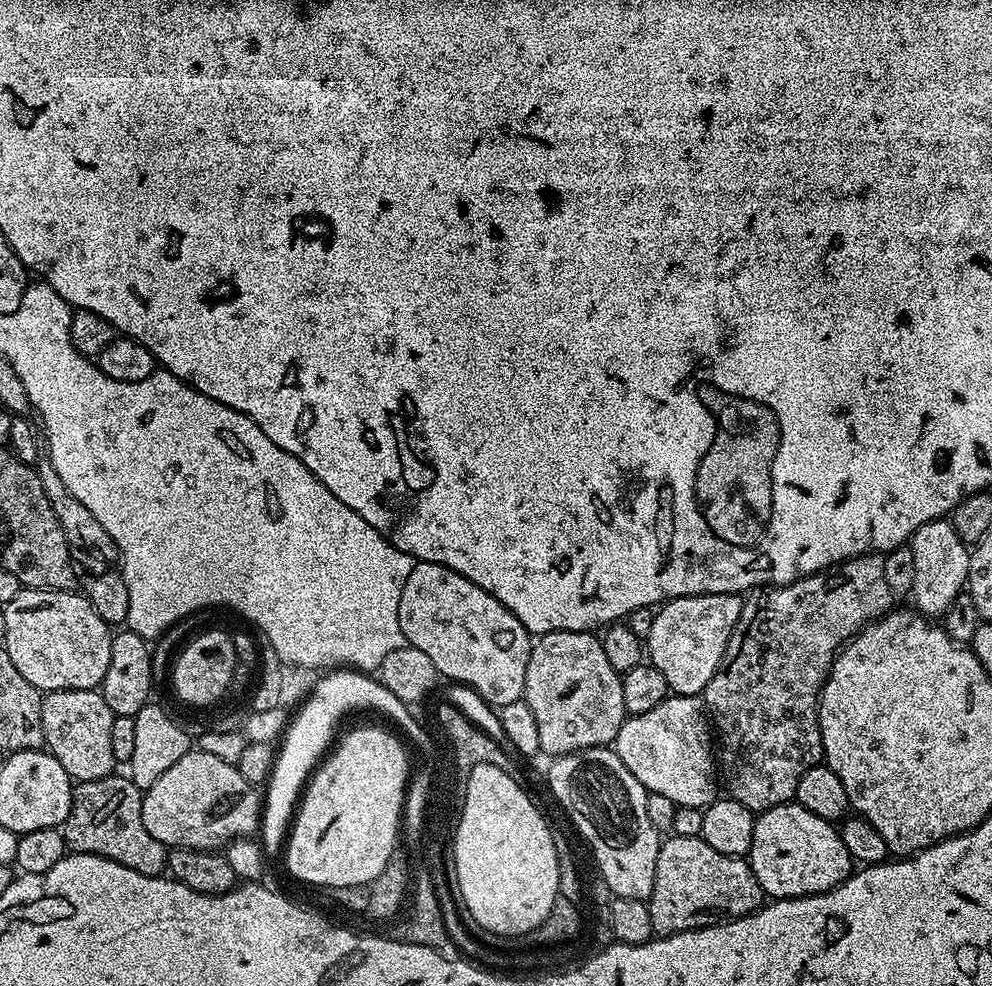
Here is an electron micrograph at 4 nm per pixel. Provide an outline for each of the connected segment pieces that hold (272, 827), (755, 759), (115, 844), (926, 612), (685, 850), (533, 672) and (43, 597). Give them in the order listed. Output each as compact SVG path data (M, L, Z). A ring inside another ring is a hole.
M332 670L317 679L312 690L308 692L306 699L299 705L300 713L297 716L295 713L291 717L290 723L279 741L276 765L273 766L272 777L266 785L268 793L265 791L262 796L262 819L258 829L258 840L269 857L276 856L279 852L281 855L285 851L290 825L294 819L302 789L307 785L314 769L321 763L322 757L329 751L326 742L334 742L337 739L338 731L336 732L336 727L339 726L340 719L347 712L356 712L359 708L368 710L373 706L384 706L384 710L385 708L392 708L392 712L396 712L396 716L400 718L400 707L404 703L398 698L394 698L394 694L388 696L388 693L390 693L390 690L380 692L379 679L355 670Z
M880 554L855 556L852 560L845 560L844 563L837 564L825 571L815 572L813 576L807 576L789 584L757 588L744 596L742 614L730 634L728 645L722 654L722 662L718 666L714 678L710 678L710 682L702 693L704 706L710 717L711 727L714 729L714 736L718 741L718 772L722 777L723 787L724 784L728 787L727 795L731 799L742 802L742 806L746 806L754 814L765 812L779 804L795 801L798 780L802 778L804 771L807 768L813 768L815 764L821 763L824 758L824 747L820 737L820 718L818 715L820 691L824 688L828 672L832 669L832 663L836 660L836 654L868 624L871 624L874 620L879 620L881 616L889 612L893 604L894 597L892 591L890 586L886 586L884 556Z
M113 774L103 776L97 780L85 780L77 783L72 789L72 805L70 814L64 819L62 831L64 833L64 843L72 852L82 854L94 854L107 860L118 862L130 870L138 870L138 874L147 876L158 876L165 871L168 863L169 849L165 848L162 842L158 842L142 826L142 802L144 797L142 789L134 786L134 782L129 780L127 775Z
M951 519L931 520L912 535L910 547L914 554L914 586L910 593L915 611L929 618L943 617L954 598L965 591L970 566L970 548L958 538Z
M669 835L658 850L658 862L654 866L654 890L646 901L650 910L652 931L657 937L673 936L675 932L692 932L696 928L709 928L725 920L737 920L748 916L765 903L766 897L758 878L754 878L752 865L739 856L718 854L699 836Z
M591 631L548 632L533 643L526 666L526 682L522 699L534 710L534 722L538 722L538 742L541 753L549 757L568 756L587 748L602 748L611 745L618 730L624 725L626 713L622 702L621 673L610 666L606 650Z
M21 587L18 598L3 605L4 612L4 644L3 651L10 654L10 662L43 694L58 690L96 690L106 678L106 666L110 666L110 646L114 635L113 629L98 618L94 606L83 594L76 590L53 592L46 588Z

